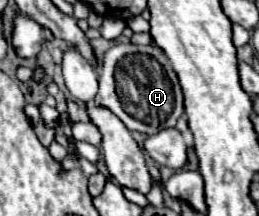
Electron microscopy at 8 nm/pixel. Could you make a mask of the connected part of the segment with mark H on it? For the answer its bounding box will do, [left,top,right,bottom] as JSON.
[95,45,183,135]

